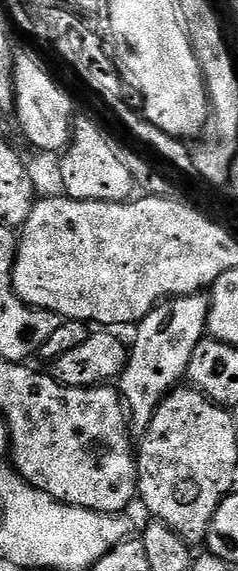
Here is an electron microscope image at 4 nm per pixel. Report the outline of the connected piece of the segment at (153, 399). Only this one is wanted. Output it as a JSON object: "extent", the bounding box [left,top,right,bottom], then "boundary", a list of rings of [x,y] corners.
{"extent":[117,294,210,431],"boundary":[[[204,294],[179,296],[159,304],[136,326],[137,333],[128,352],[126,367],[117,380],[117,389],[123,396],[134,430],[145,431],[164,396],[170,394],[184,380],[193,349],[206,336],[209,307],[210,298]]]}

